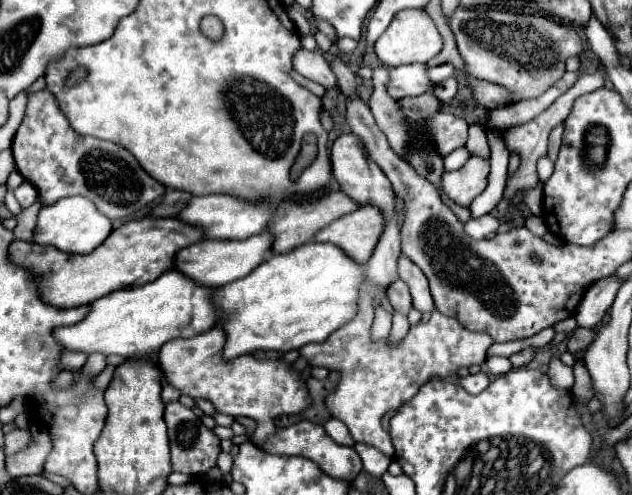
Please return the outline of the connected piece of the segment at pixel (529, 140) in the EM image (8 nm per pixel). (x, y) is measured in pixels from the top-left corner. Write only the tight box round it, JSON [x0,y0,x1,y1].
[504,71,605,199]

